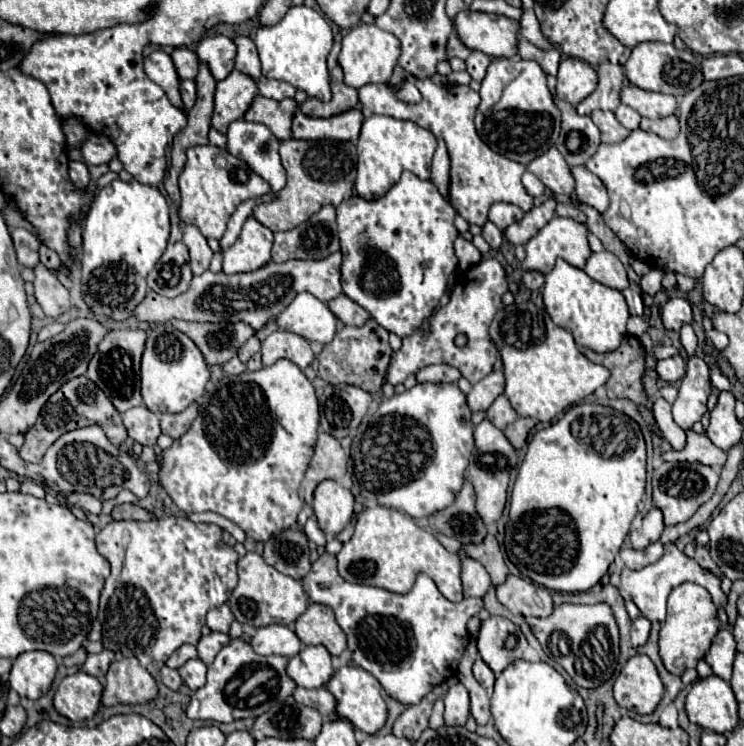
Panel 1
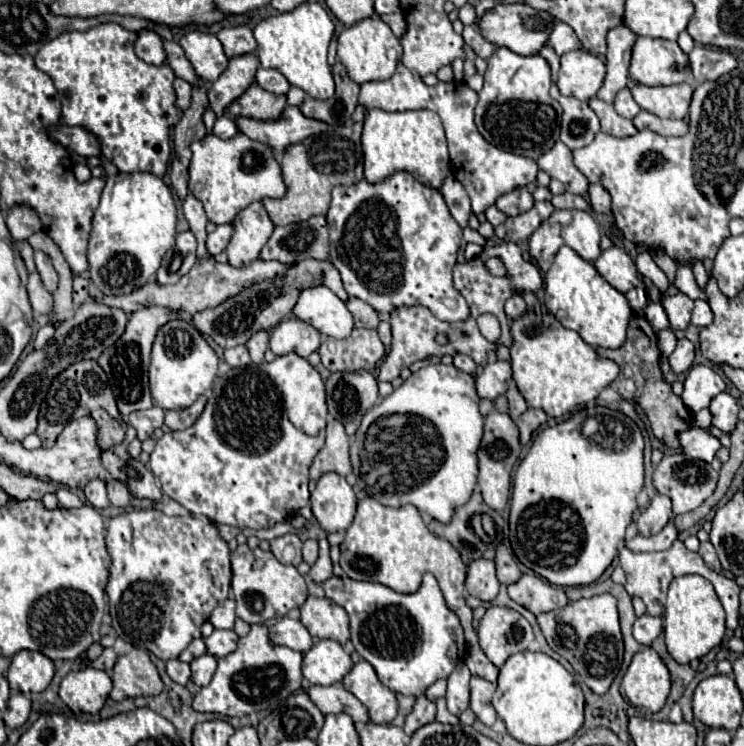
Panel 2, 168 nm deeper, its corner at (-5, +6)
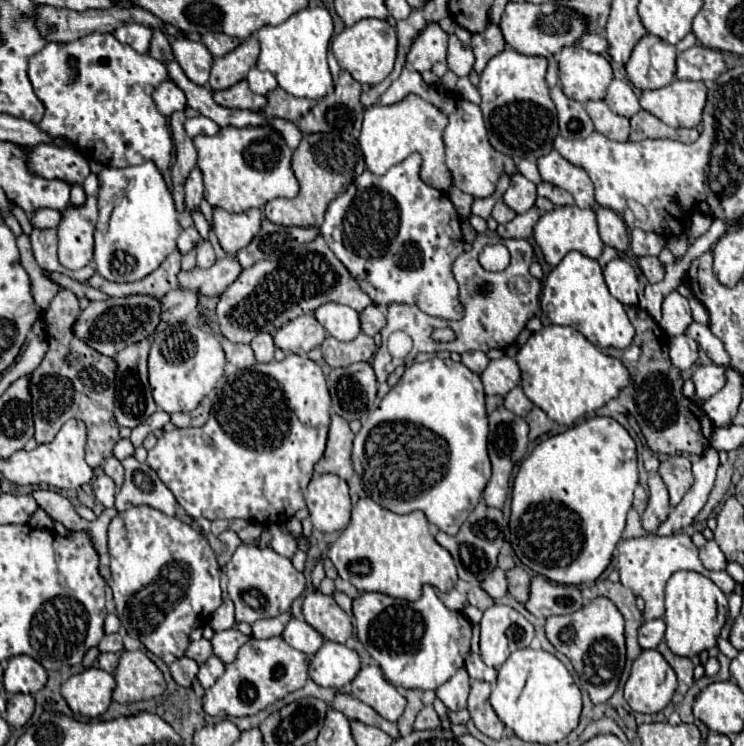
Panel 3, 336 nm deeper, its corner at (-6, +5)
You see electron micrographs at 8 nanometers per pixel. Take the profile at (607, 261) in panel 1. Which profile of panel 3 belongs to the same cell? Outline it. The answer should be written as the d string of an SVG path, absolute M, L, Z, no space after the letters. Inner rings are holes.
M613 258L605 270L605 282L609 286L609 292L625 306L637 304L637 290L639 290L639 280L629 262L623 258Z

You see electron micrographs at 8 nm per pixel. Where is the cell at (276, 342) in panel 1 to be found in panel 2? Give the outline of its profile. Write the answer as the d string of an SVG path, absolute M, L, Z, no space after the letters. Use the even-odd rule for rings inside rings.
M286 317L270 333L270 349L274 355L298 353L308 359L308 355L320 347L320 341L322 335L312 325L296 317Z

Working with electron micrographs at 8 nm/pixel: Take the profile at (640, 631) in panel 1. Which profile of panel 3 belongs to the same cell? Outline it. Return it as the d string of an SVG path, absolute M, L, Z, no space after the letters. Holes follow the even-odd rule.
M661 618L647 620L639 628L639 644L641 648L657 648L665 636L665 622Z

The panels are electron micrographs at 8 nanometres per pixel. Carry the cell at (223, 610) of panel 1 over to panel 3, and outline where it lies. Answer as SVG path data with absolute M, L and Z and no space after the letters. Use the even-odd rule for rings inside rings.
M229 598L223 600L223 604L219 606L219 610L215 610L215 614L211 616L209 624L211 624L211 628L215 632L233 628L233 624L235 624L235 612L233 612L233 602Z

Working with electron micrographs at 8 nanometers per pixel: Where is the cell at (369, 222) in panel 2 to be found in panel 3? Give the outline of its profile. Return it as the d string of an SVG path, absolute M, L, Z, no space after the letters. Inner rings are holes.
M411 154L403 162L389 168L383 176L365 170L361 176L355 178L345 194L337 196L329 204L325 222L321 226L321 236L375 304L417 304L423 312L431 316L459 320L463 316L463 306L457 300L459 292L457 282L451 274L451 264L459 254L463 254L463 236L459 222L461 218L455 212L449 196L427 186L419 178L419 170L419 154Z

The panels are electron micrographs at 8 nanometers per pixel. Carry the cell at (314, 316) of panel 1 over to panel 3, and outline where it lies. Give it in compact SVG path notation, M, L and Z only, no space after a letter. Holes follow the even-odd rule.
M323 304L321 308L317 308L315 318L319 320L319 324L337 340L349 342L353 340L359 332L361 332L361 322L359 322L359 312L351 310L349 306L341 306L341 304Z

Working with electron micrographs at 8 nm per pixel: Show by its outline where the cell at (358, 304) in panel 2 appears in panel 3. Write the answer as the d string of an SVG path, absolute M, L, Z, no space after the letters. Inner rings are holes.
M369 306L361 312L361 328L367 336L375 336L383 326L387 324L385 320L385 312L383 308L377 308L377 306Z

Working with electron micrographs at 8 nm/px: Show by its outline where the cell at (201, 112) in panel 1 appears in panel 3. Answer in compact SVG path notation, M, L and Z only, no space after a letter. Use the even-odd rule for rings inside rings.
M175 112L175 114L171 114L169 120L171 120L169 124L171 124L171 134L173 134L175 154L177 154L177 162L173 166L173 198L175 198L177 212L183 212L185 210L183 184L185 184L185 178L189 176L189 172L197 164L197 150L193 146L193 140L185 134L185 128L183 128L185 114Z

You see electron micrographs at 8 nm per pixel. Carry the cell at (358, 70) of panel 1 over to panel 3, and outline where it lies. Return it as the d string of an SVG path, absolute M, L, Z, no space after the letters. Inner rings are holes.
M379 18L359 20L357 24L345 28L331 40L331 52L337 58L341 70L347 70L357 82L369 84L369 86L379 84L381 80L385 80L391 74L393 62L397 56L395 26L389 24L387 20L379 20Z

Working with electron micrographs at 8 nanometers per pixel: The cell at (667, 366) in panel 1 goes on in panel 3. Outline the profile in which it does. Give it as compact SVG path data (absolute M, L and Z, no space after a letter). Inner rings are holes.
M681 334L681 336L675 336L669 340L669 356L671 356L671 362L679 368L679 370L687 370L695 364L697 360L697 352L699 352L699 346L695 340L691 340L689 336Z

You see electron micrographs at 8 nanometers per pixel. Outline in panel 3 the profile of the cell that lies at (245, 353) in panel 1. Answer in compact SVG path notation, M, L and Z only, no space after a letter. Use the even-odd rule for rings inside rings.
M259 332L253 342L251 348L255 352L257 362L271 362L273 354L275 354L275 344L273 344L273 336L269 332Z

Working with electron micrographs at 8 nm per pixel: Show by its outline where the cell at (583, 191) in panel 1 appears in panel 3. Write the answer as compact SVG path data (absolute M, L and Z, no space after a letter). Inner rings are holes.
M597 208L597 224L599 224L599 236L607 246L613 246L619 252L627 252L629 248L629 234L623 218L615 214L609 208Z

